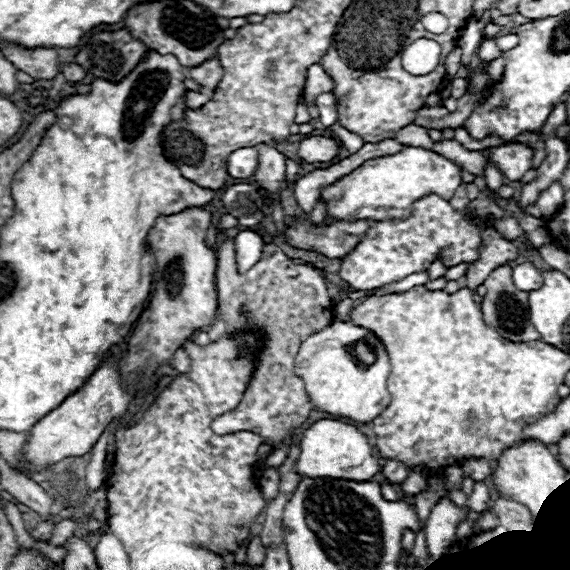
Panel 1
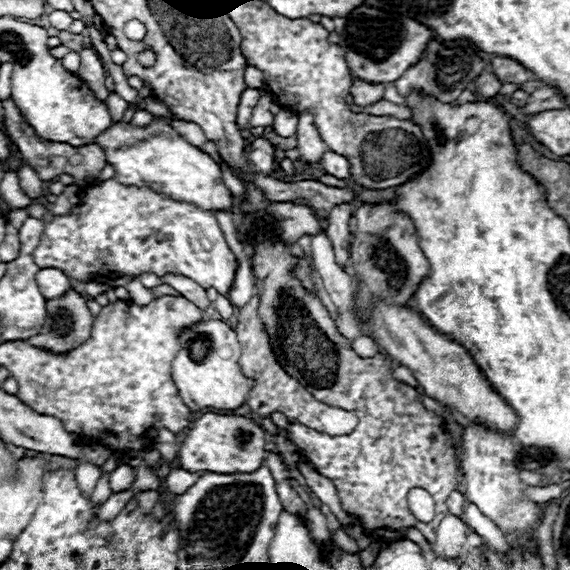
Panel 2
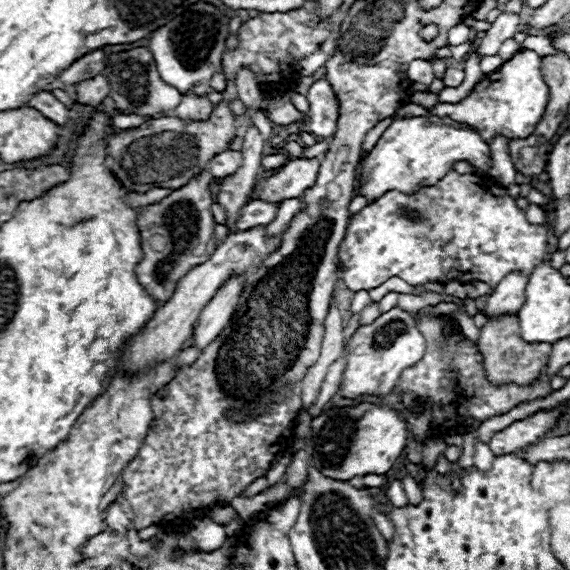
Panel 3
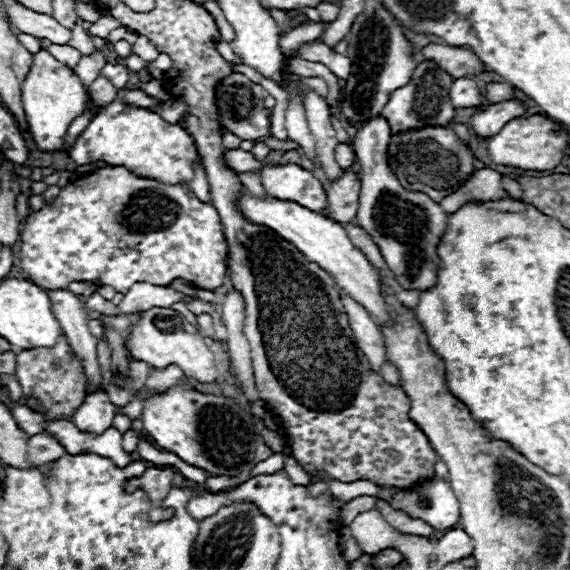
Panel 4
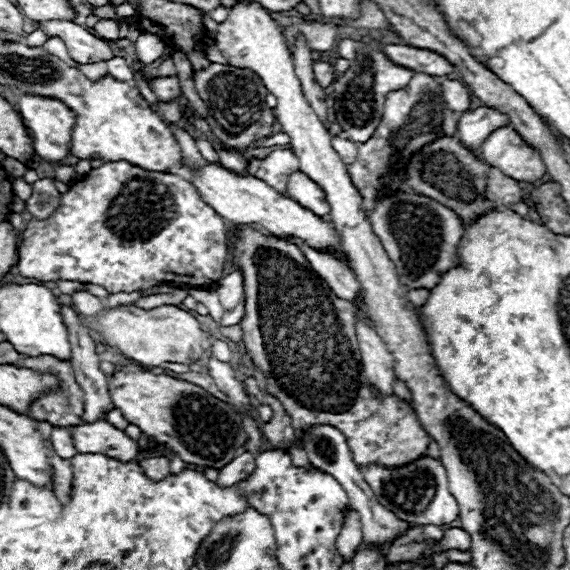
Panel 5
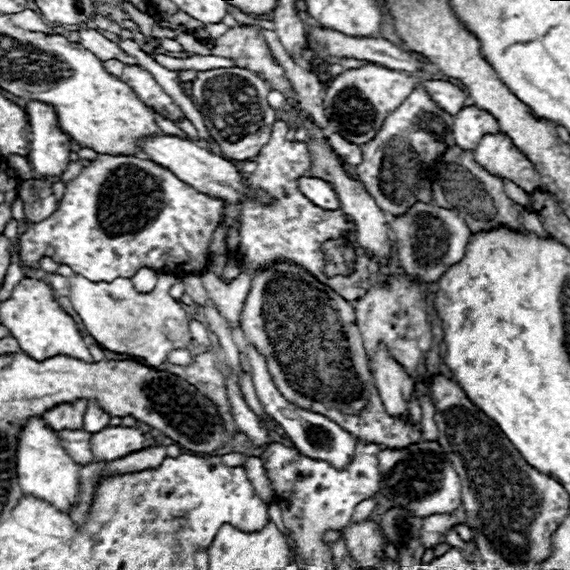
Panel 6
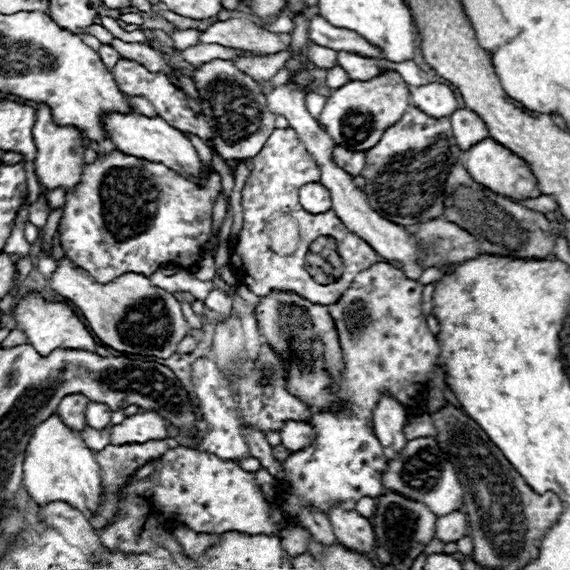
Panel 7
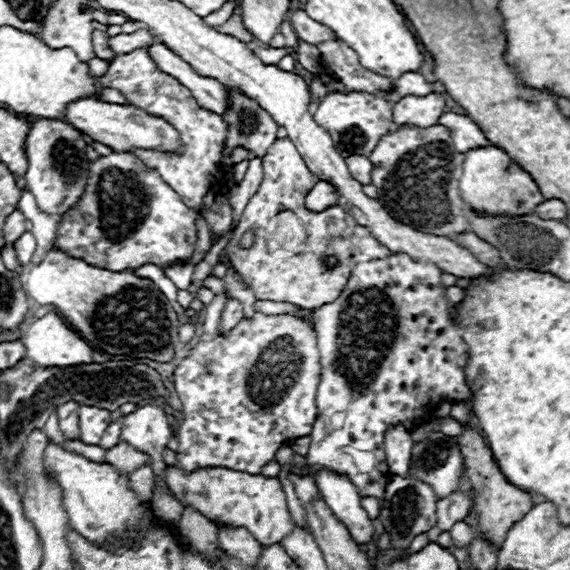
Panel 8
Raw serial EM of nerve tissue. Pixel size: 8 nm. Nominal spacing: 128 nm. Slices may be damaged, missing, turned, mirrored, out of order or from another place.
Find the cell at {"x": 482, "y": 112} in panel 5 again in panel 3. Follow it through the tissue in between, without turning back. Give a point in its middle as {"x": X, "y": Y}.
{"x": 45, "y": 104}

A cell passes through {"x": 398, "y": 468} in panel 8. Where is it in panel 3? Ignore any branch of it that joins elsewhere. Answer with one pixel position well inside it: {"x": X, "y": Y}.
{"x": 216, "y": 315}

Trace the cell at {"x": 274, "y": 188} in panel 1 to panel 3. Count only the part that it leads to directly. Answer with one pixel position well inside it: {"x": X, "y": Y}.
{"x": 247, "y": 91}

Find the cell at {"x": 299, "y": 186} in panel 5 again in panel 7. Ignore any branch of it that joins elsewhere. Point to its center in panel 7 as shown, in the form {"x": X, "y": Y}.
{"x": 314, "y": 197}

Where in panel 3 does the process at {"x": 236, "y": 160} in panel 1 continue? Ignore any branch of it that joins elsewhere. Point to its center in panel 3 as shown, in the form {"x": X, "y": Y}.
{"x": 224, "y": 164}

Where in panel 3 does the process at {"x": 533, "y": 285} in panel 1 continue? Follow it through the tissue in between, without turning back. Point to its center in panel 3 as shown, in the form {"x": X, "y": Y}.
{"x": 506, "y": 299}

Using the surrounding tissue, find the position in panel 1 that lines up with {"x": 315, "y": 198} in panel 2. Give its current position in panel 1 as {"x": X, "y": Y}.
{"x": 255, "y": 196}

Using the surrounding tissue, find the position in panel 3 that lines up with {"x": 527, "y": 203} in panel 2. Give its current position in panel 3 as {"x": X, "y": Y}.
{"x": 38, "y": 204}

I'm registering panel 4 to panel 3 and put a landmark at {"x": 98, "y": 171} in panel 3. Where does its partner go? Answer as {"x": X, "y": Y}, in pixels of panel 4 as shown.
{"x": 471, "y": 171}

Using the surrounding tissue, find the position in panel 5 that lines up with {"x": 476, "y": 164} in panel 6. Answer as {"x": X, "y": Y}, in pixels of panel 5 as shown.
{"x": 477, "y": 166}

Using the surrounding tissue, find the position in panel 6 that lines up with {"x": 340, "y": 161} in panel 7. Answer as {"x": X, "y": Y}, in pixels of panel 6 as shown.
{"x": 343, "y": 158}

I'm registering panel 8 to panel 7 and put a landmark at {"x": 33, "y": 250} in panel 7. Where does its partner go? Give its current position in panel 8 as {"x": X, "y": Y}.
{"x": 24, "y": 250}

